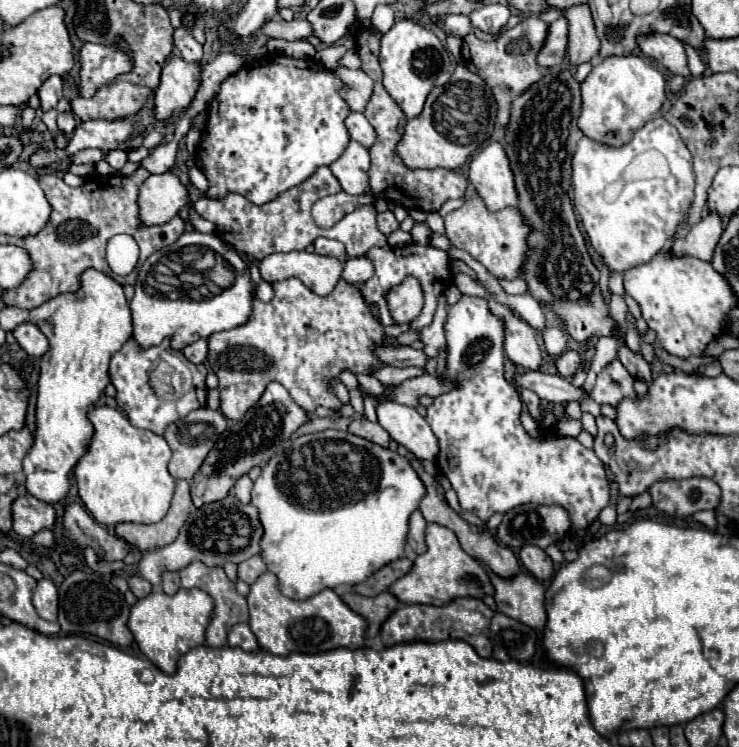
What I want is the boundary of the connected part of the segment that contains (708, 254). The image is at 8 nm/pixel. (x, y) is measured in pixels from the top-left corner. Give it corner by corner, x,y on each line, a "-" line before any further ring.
707,212
703,220
689,230
685,238
679,238
673,242
671,250
675,254
689,254
689,256
711,262
721,232
723,232
721,216
717,212

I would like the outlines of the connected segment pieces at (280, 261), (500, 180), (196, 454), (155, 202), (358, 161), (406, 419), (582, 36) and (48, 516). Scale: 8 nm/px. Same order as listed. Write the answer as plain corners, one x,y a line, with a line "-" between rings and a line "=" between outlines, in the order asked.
309,252
271,254
259,262
259,272
269,284
275,280
299,278
309,290
319,296
327,296
341,278
343,262
331,256
319,256
=
491,142
469,164
469,182
485,200
491,212
517,206
517,190
513,186
513,170
509,156
499,142
=
197,408
197,410
189,412
185,418
181,418
179,422
173,422
163,434
163,438
167,440
167,444
173,450
173,456
169,462
169,474
175,480
181,480
181,478
193,480
193,476
201,468
203,460
207,458
209,450
215,446
217,438
223,434
225,428
227,428
227,418
219,410
211,410
211,408
=
151,174
139,194
141,220
145,226
165,224
187,204
187,188
173,174
=
351,140
347,150
329,168
341,182
343,190
353,196
369,194
369,150
359,142
=
387,400
379,404
377,416
379,424
389,432
389,436
397,444
411,450
417,456
417,460
435,462
439,454
437,436
433,434
427,420
417,414
415,408
=
573,6
567,10
569,20
569,48
567,56
573,66
593,62
599,56
599,38
595,34
589,6
=
31,494
21,496
13,502
13,530
19,536
33,536
43,528
53,530
55,522
57,522
55,508
47,502
39,502

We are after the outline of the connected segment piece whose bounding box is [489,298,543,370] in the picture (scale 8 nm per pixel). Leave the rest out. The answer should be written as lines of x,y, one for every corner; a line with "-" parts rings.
491,298
489,308
505,322
505,354
525,370
541,370
543,356
535,330
521,318
515,318
507,306
501,306

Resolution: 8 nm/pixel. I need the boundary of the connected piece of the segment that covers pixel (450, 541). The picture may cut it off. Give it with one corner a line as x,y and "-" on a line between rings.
429,524
427,532
425,532
425,540
427,540
427,552
417,556
413,562
413,570
409,574
405,574
403,578
399,578
389,588
389,592
393,596
397,596
405,604
445,606
453,598
459,598
459,596
471,596
471,598
483,600
487,596
487,592
491,596
495,594
487,570
473,556
469,556
469,554
465,554
465,550
461,550
461,544
457,542
457,536
453,534
453,530
449,530
441,524

